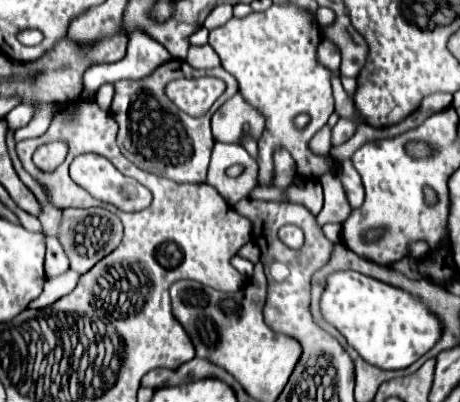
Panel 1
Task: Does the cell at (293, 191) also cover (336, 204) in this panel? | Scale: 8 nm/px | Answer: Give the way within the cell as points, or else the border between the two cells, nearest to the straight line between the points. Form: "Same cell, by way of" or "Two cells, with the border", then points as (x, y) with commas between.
Two cells, with the border (316, 217), (322, 211), (324, 205), (323, 188), (318, 178)

